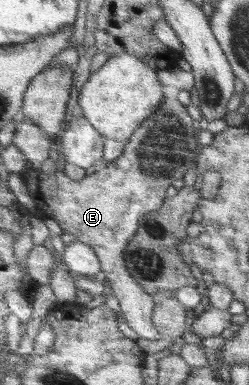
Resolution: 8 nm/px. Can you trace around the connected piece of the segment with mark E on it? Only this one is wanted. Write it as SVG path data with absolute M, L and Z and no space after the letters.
M164 98L160 108L128 138L122 156L103 164L84 181L73 180L62 167L53 176L42 172L37 164L21 173L37 208L54 218L64 232L74 234L99 254L102 277L109 280L128 326L141 338L158 340L161 336L151 319L155 308L152 295L144 291L128 271L125 252L132 237L141 230L142 219L158 210L165 201L166 188L170 188L174 180L182 179L188 170L196 168L200 145L186 108L178 99Z

